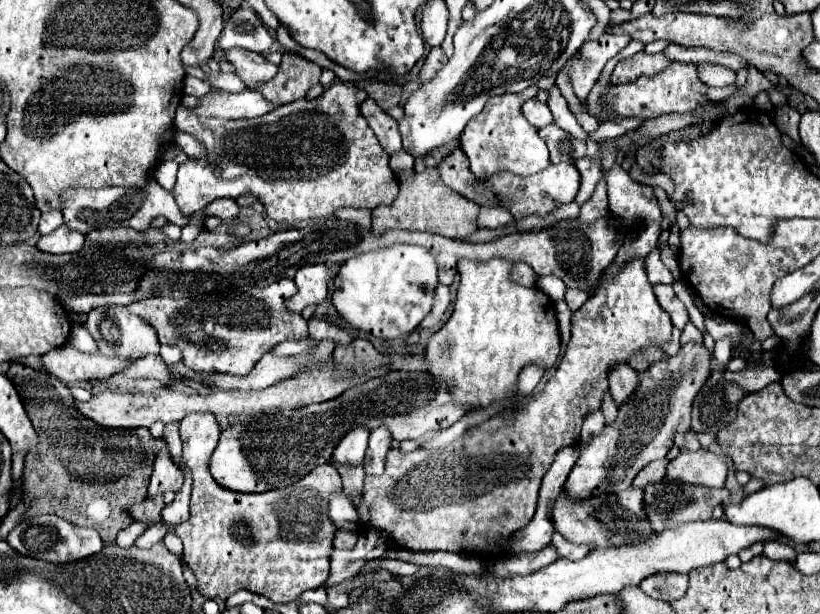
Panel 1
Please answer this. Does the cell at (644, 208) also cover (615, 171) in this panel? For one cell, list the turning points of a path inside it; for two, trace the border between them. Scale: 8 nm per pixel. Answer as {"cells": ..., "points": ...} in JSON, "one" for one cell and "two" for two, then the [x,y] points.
{"cells":"one","points":[[628,190]]}

